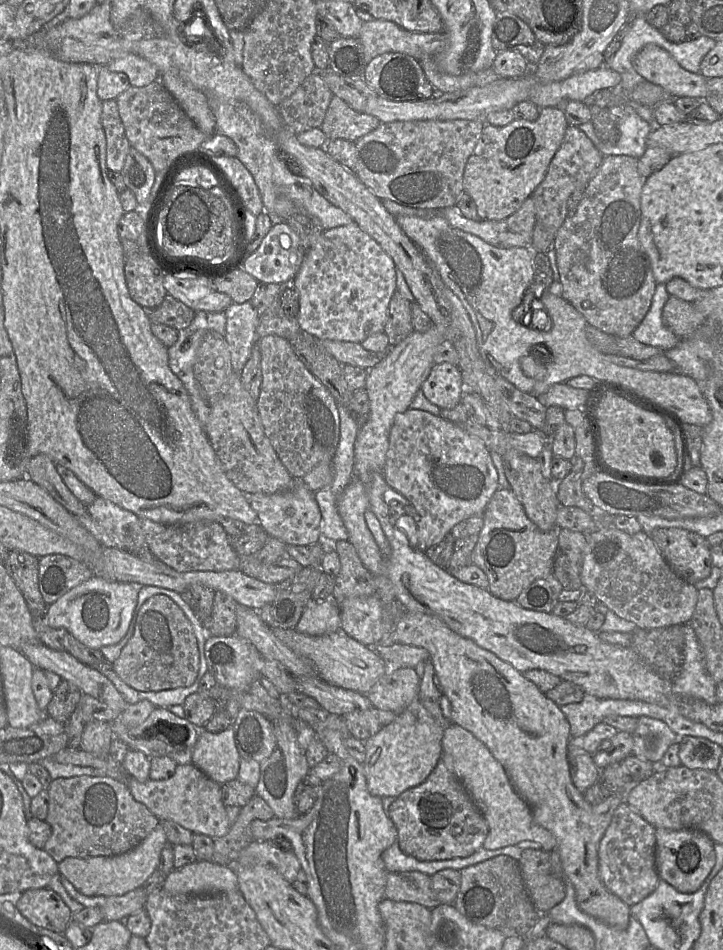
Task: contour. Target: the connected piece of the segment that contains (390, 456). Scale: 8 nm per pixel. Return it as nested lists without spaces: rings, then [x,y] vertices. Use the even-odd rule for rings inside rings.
[[[413,409],[398,413],[393,421],[382,475],[391,488],[385,493],[385,501],[390,505],[391,524],[412,548],[422,552],[441,541],[459,522],[483,515],[487,503],[499,489],[497,470],[482,440],[468,434],[462,425]],[[392,495],[400,503],[395,503]]]

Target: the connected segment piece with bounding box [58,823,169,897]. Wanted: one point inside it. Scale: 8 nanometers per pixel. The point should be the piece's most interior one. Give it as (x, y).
(107, 876)

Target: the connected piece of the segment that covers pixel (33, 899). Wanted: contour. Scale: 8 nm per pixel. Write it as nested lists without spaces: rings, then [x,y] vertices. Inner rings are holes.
[[[48,886],[22,892],[17,909],[33,925],[63,934],[73,914],[60,895]]]

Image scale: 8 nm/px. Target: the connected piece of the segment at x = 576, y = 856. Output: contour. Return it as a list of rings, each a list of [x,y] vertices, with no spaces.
[[[403,610],[393,630],[383,641],[423,647],[430,653],[430,661],[441,691],[451,704],[450,722],[468,730],[486,745],[505,769],[514,790],[530,807],[534,821],[555,836],[563,872],[574,887],[579,909],[616,929],[626,929],[631,909],[609,892],[601,881],[598,871],[598,846],[615,810],[626,802],[627,791],[604,798],[597,805],[591,805],[585,800],[584,793],[578,791],[571,779],[567,756],[570,725],[560,707],[510,663],[501,660],[474,641],[458,635],[436,616]]]

